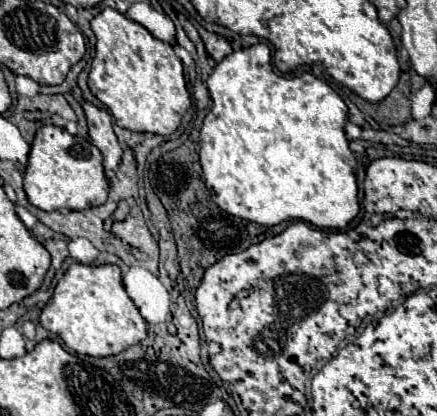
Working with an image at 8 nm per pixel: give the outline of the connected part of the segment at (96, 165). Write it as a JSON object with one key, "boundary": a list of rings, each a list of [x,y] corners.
{"boundary":[[[47,124],[37,130],[33,138],[27,170],[23,176],[23,188],[29,202],[39,210],[85,210],[91,206],[99,206],[107,200],[109,182],[103,174],[103,158],[99,148],[91,144],[91,140],[81,138],[79,134],[69,134],[65,128],[57,128]]]}

